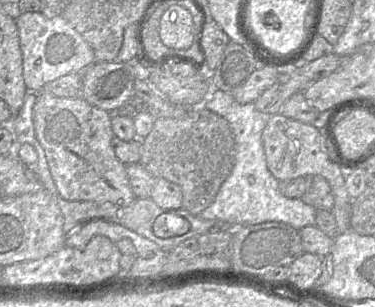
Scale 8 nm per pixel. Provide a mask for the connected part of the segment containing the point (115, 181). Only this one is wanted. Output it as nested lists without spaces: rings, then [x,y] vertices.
[[[37,92],[33,106],[35,135],[42,146],[58,195],[68,201],[92,201],[99,204],[111,203],[119,206],[131,204],[135,196],[129,184],[126,168],[115,155],[111,145],[114,137],[111,113],[90,105],[82,98],[62,98]]]

